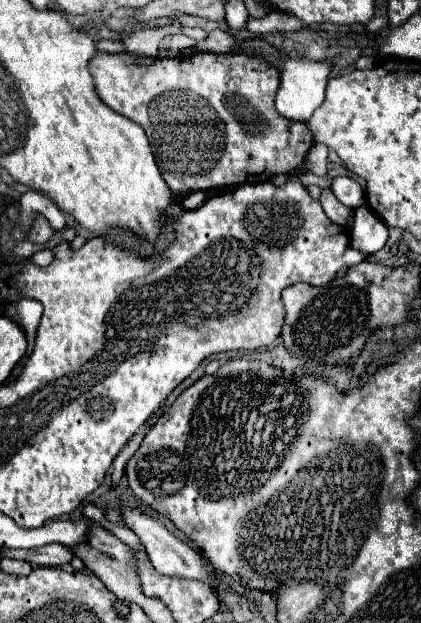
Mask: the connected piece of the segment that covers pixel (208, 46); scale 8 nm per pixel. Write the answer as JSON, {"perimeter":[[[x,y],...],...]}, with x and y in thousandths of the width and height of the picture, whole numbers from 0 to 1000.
{"perimeter":[[[506,48],[492,64],[482,67],[468,67],[463,71],[477,83],[511,83],[511,87],[534,87],[544,83],[553,74],[558,74],[558,64],[549,55],[539,51],[525,51],[525,48]]]}

